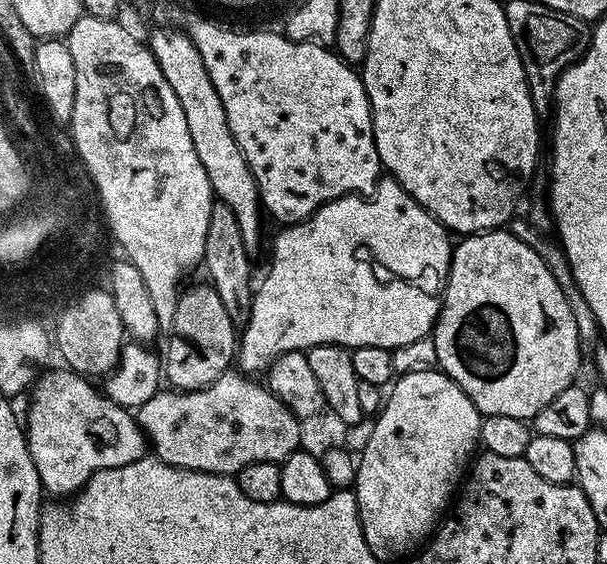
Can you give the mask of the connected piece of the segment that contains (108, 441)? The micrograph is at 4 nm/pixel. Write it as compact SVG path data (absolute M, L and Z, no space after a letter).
M71 369L48 371L37 378L31 388L32 412L26 419L26 438L32 451L34 469L38 469L40 486L52 495L75 496L80 488L86 486L90 477L102 469L125 467L145 458L146 440L144 431L136 423L136 416L127 407L120 407L101 390L91 387L89 380Z

